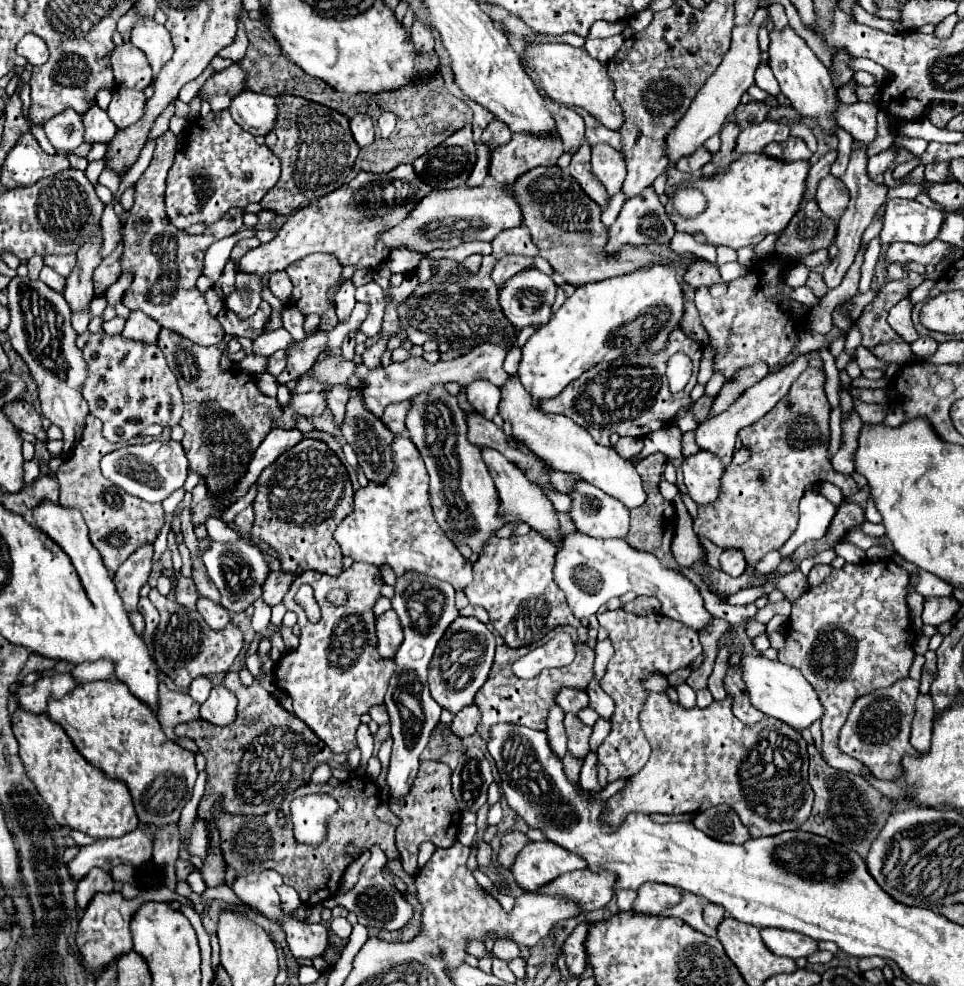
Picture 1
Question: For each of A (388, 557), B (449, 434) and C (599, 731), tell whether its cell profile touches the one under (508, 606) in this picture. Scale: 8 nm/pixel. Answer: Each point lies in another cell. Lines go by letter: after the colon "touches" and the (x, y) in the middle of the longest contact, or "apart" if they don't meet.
A: touches (472, 577)
B: touches (485, 544)
C: apart

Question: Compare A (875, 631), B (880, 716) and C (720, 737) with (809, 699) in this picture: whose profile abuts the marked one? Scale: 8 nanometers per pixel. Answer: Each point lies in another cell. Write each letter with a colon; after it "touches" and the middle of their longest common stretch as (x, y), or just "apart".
A: touches (808, 681)
B: apart
C: touches (782, 721)

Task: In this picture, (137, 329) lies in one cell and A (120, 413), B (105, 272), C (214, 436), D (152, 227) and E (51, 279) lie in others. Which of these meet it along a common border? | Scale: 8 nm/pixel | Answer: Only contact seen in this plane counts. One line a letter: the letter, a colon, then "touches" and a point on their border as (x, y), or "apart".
A: touches (136, 340)
B: apart
C: touches (158, 335)
D: touches (148, 315)
E: apart

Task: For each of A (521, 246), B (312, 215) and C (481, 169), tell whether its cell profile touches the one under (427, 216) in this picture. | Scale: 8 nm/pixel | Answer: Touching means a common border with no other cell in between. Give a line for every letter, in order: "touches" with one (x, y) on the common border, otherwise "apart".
A: touches (506, 229)
B: touches (402, 220)
C: touches (473, 186)

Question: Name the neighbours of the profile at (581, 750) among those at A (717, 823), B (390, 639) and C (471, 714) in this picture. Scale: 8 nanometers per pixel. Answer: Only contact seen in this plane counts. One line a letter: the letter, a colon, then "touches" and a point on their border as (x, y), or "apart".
A: apart
B: apart
C: apart

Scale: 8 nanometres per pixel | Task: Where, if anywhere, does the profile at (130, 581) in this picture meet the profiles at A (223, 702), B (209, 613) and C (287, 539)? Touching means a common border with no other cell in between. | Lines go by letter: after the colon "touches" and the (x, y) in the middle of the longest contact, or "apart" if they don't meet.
A: apart
B: apart
C: apart

